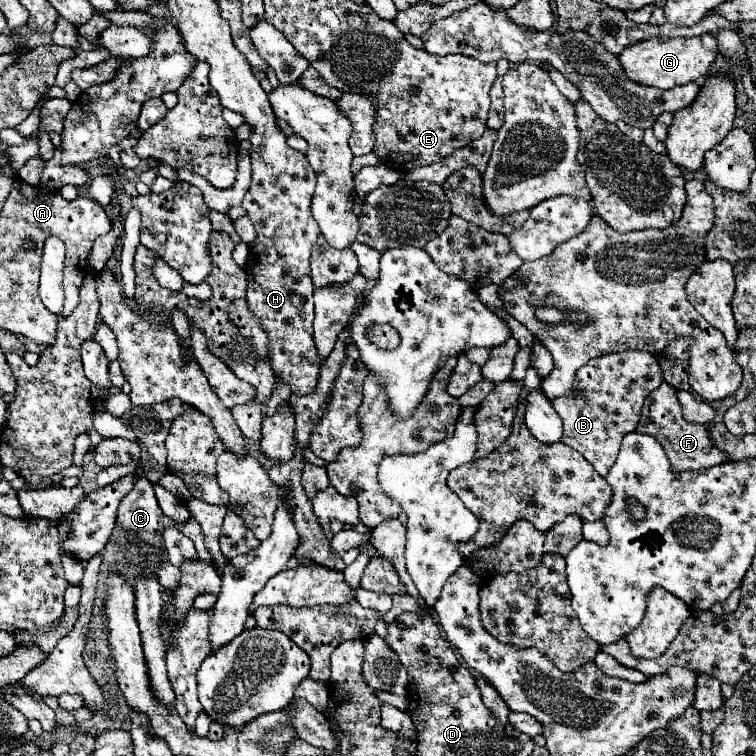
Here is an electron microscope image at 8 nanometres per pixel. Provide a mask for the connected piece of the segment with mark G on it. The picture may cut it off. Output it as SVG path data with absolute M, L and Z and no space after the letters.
M703 33L691 39L679 37L651 37L641 43L629 45L619 53L619 59L625 67L629 79L645 85L653 85L659 89L669 89L675 85L685 85L697 81L701 75L707 75L717 59L717 41L713 35Z

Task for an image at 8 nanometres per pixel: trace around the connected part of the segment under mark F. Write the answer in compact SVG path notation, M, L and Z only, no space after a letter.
M661 383L659 389L655 389L647 395L645 407L641 411L641 421L637 425L637 433L649 433L661 443L661 447L665 449L675 473L709 469L713 465L721 465L721 463L729 461L729 455L723 453L721 449L717 449L717 445L713 443L707 425L689 423L683 417L683 407L677 399L677 389L669 383Z

